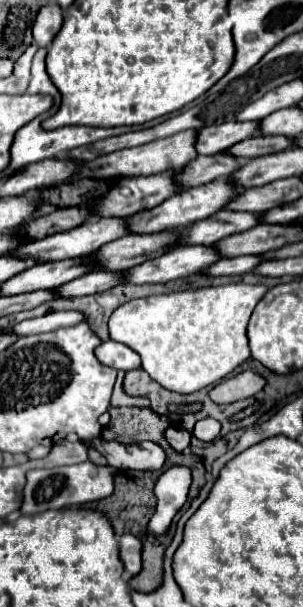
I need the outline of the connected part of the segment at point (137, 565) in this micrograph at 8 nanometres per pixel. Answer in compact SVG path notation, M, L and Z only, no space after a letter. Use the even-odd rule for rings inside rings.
M125 534L121 536L121 560L125 564L125 570L129 574L139 574L141 572L141 540L135 538L133 534Z

